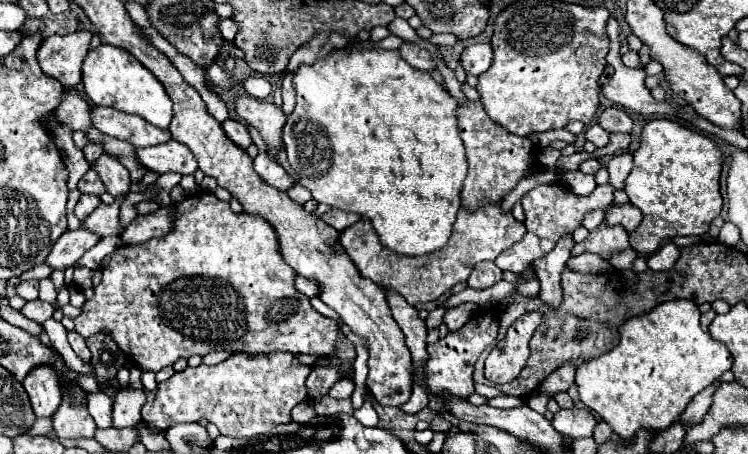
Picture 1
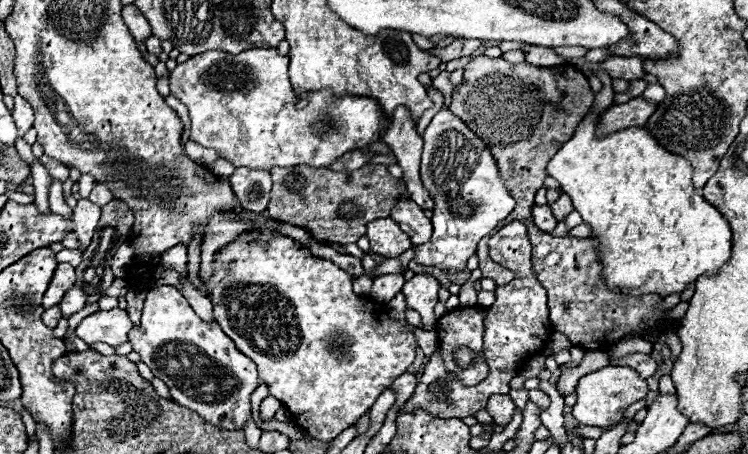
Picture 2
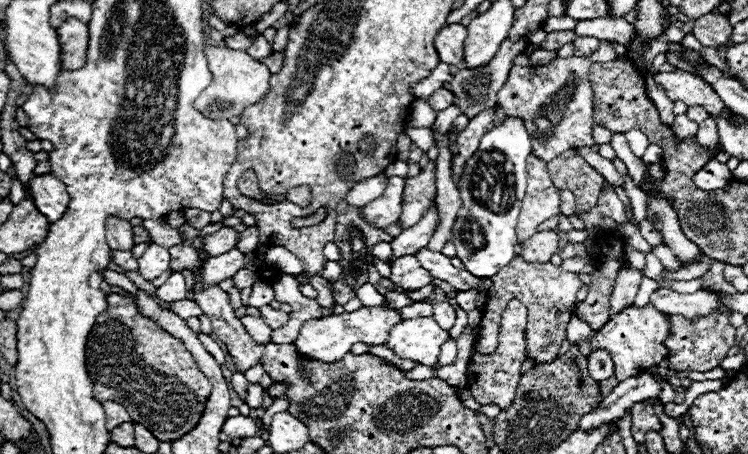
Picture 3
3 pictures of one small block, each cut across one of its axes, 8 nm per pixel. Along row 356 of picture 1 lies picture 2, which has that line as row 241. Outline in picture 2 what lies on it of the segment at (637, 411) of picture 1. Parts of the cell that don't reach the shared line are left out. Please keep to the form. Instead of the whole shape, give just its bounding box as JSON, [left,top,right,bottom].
[548,116,732,298]

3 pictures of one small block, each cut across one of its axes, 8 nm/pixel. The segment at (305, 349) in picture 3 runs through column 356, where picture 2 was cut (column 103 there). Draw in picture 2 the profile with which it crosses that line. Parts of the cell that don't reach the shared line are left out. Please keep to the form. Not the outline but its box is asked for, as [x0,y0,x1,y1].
[76,308,134,346]

